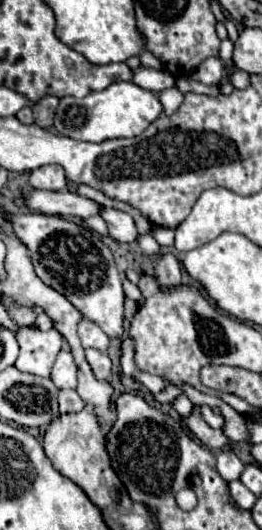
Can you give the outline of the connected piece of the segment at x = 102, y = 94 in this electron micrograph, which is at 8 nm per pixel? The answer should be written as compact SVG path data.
M113 82L105 90L91 92L85 98L63 96L55 114L55 128L59 134L75 140L103 142L111 138L139 136L139 132L143 132L161 114L163 106L155 92L149 92L135 82Z

